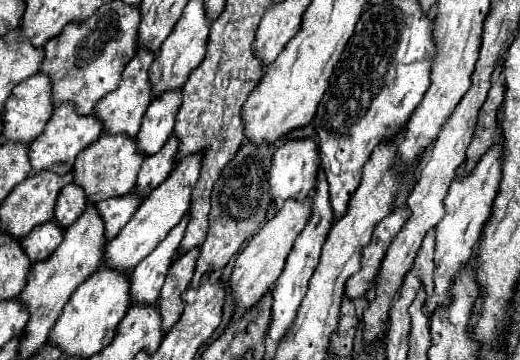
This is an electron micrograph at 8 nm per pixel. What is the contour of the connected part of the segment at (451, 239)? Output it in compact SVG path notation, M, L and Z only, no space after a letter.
M498 133L494 145L490 145L490 149L478 159L478 163L474 165L472 171L468 171L466 175L458 175L456 181L450 185L450 191L444 199L446 205L446 215L444 219L438 223L436 227L436 255L434 255L434 295L426 299L424 309L428 313L434 313L434 309L444 307L448 303L448 287L452 283L454 273L472 257L472 251L482 235L482 229L492 213L492 203L494 197L498 195L500 189L500 181L502 181L502 155L504 153L504 145L502 145L502 135Z

